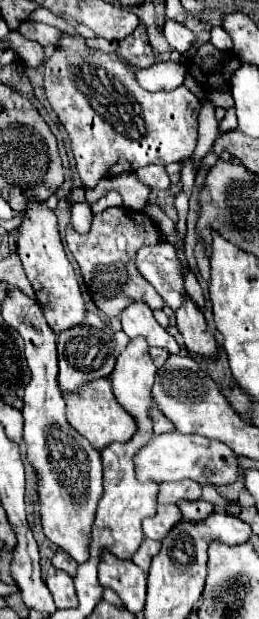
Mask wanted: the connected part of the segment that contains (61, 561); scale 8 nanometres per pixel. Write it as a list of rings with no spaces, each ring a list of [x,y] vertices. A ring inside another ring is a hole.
[[[58,551],[56,555],[54,555],[54,559],[52,559],[52,563],[54,563],[54,567],[56,569],[62,569],[62,571],[66,571],[70,577],[74,577],[76,575],[76,569],[78,569],[78,563],[68,555],[68,553],[64,553],[64,551]]]

